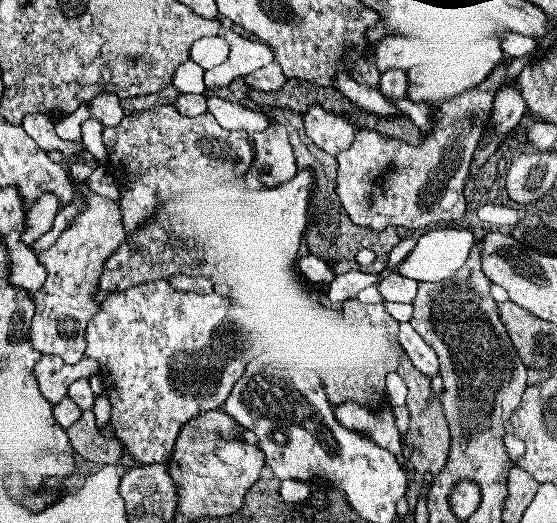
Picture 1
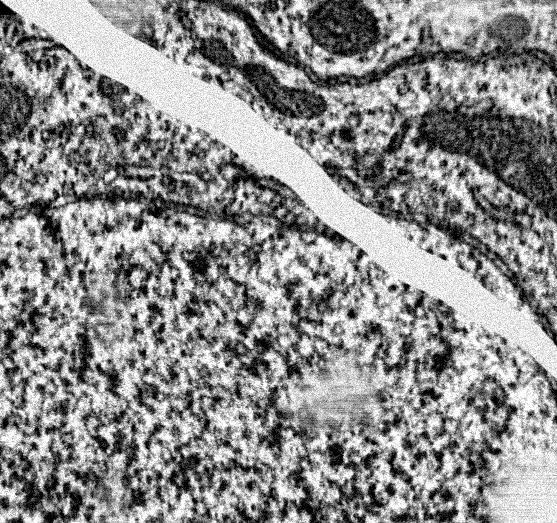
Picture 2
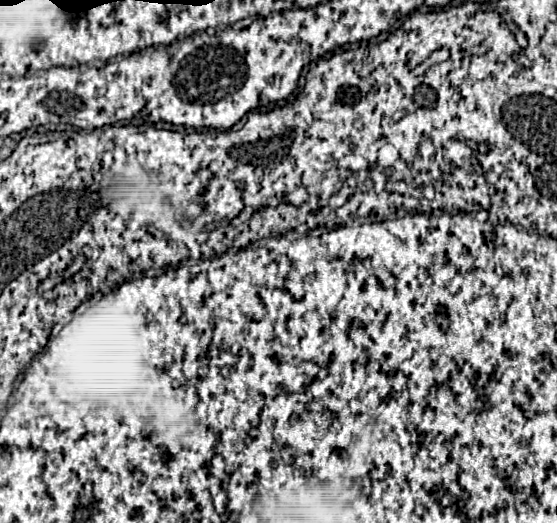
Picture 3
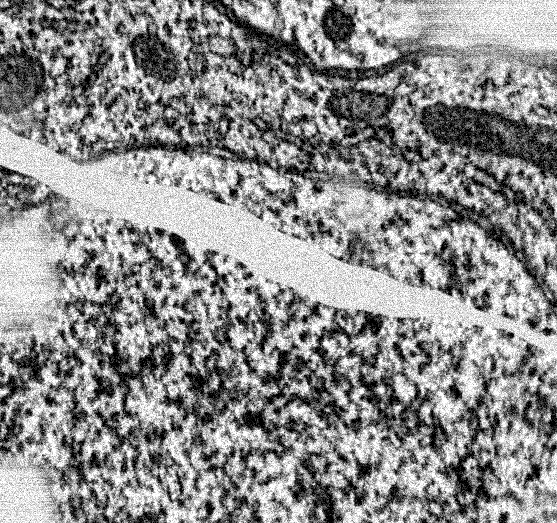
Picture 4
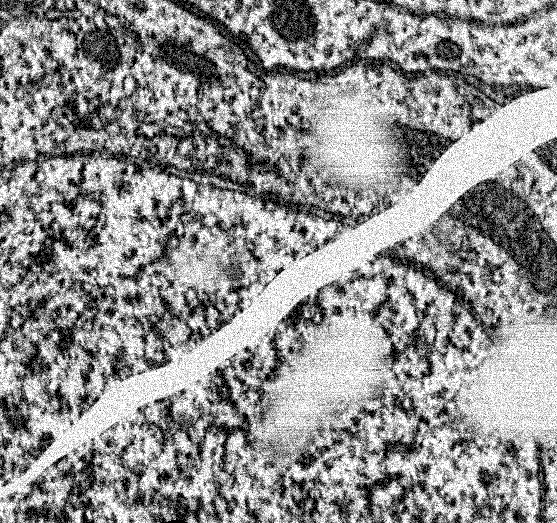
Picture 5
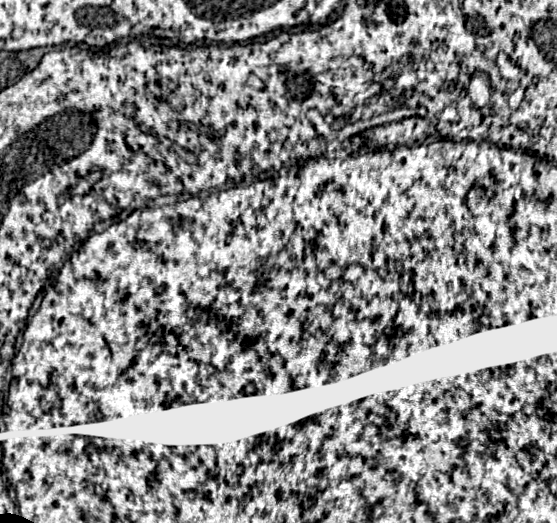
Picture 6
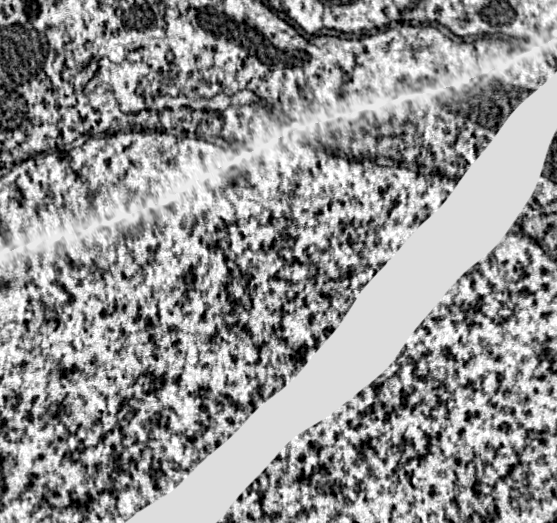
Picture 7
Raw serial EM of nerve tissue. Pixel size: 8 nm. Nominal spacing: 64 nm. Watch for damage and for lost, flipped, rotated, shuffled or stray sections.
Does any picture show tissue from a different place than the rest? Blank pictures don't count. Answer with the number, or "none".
1

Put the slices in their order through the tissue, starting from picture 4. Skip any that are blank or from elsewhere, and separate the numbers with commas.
4, 5, 7, 2, 3, 6

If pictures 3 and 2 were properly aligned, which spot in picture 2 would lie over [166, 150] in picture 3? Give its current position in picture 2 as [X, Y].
[394, 96]

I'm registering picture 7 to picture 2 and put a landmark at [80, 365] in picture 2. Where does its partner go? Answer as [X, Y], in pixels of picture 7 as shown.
[120, 302]

